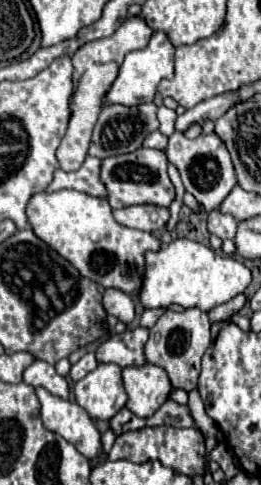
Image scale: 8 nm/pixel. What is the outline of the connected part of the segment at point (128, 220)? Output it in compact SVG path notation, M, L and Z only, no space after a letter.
M141 204L141 206L113 210L113 216L121 226L155 232L167 224L169 208L155 208L155 204Z

